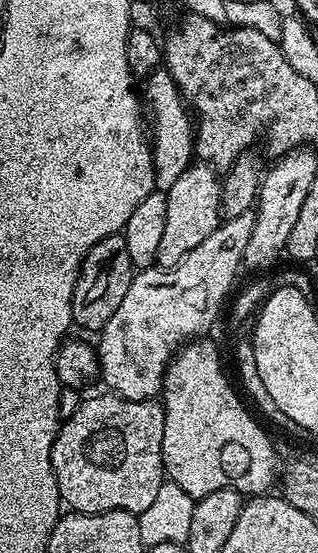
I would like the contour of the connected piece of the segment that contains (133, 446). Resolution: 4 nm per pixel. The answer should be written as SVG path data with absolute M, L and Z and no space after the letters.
M104 391L101 397L85 396L80 402L78 411L74 411L74 415L70 415L70 419L62 422L60 430L56 432L54 439L54 447L52 448L52 470L56 476L58 483L58 491L60 492L60 500L69 510L77 513L105 513L106 511L114 511L121 509L127 513L139 515L142 511L146 511L146 507L150 507L150 503L158 495L158 487L162 487L162 483L166 479L164 464L162 463L162 431L164 430L164 406L159 400L151 401L131 401L125 397L117 397L111 391Z

